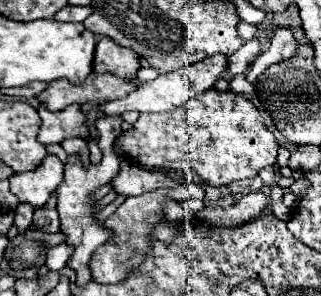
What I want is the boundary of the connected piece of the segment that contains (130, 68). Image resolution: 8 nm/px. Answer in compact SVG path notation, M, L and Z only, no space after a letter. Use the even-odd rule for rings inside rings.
M104 36L96 46L94 70L108 72L124 80L136 80L140 70L140 60L130 48L122 48Z

